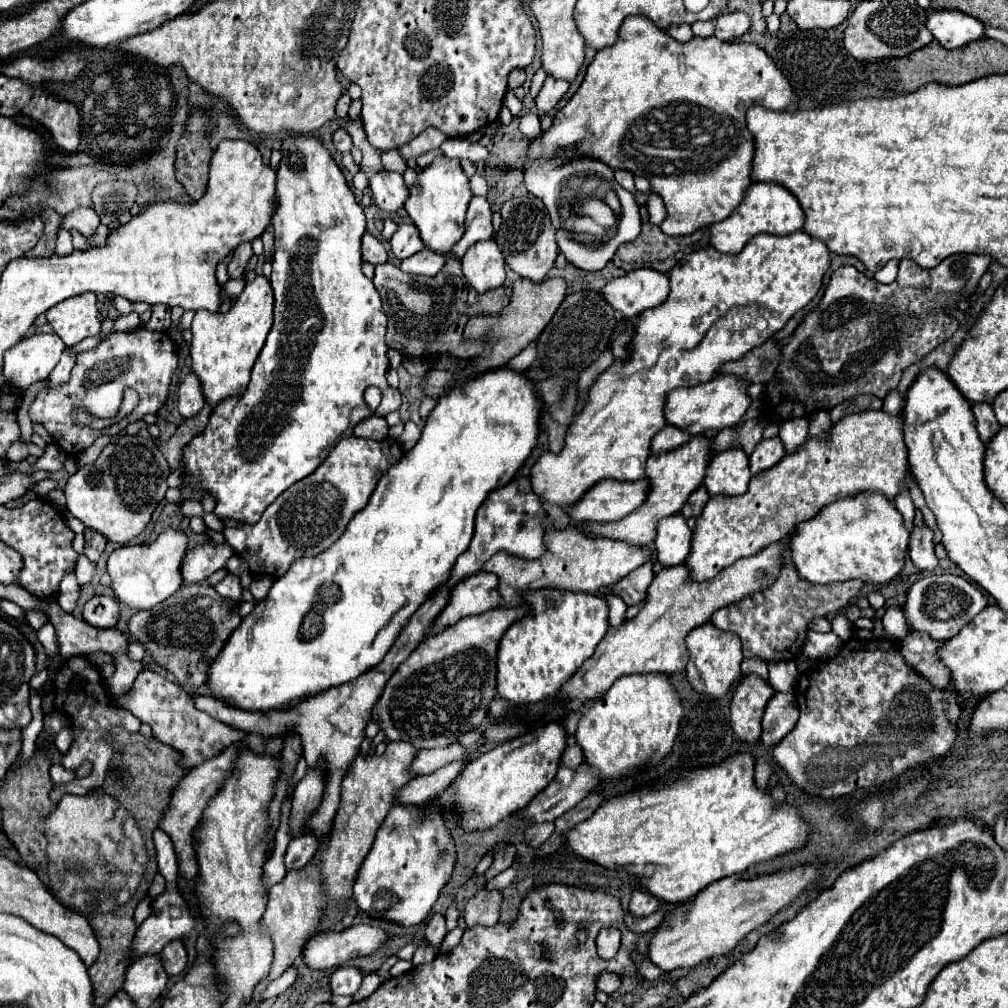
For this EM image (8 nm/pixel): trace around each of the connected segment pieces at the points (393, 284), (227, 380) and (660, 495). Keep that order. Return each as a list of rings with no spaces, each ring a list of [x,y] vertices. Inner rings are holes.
[[[453,257],[447,259],[447,265],[435,277],[421,277],[403,273],[399,267],[385,263],[375,267],[373,283],[381,295],[383,311],[389,319],[385,341],[391,349],[401,351],[403,355],[437,355],[449,353],[459,359],[469,359],[481,353],[483,341],[463,341],[463,327],[469,317],[479,313],[499,313],[507,307],[509,297],[505,289],[499,287],[493,293],[473,293],[473,305],[469,305],[469,283],[461,271],[461,263]],[[429,317],[429,319],[423,319]]]
[[[259,275],[255,281],[247,283],[235,305],[225,313],[197,311],[191,325],[191,371],[201,381],[201,391],[205,401],[215,407],[227,397],[241,395],[249,385],[249,373],[261,347],[265,345],[265,335],[273,323],[273,289],[269,281]]]
[[[697,435],[687,445],[679,447],[675,451],[649,455],[649,459],[645,463],[645,479],[649,481],[649,493],[647,493],[645,503],[621,521],[585,525],[583,529],[587,531],[587,535],[589,537],[593,537],[593,535],[595,537],[607,537],[607,539],[615,539],[615,541],[619,539],[619,541],[625,541],[625,543],[641,547],[641,549],[643,547],[653,547],[657,521],[663,519],[663,517],[669,517],[669,515],[677,515],[683,509],[689,495],[701,485],[701,481],[705,477],[707,463],[709,463],[709,457],[711,457],[709,449],[711,449],[711,441]]]

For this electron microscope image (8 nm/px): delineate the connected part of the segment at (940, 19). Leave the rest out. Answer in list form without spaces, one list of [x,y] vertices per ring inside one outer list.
[[[955,9],[929,11],[925,19],[925,27],[931,31],[937,42],[947,49],[957,49],[969,41],[977,41],[985,37],[981,21]]]

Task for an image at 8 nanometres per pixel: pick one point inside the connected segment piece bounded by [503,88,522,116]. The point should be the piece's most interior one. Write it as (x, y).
(514, 105)

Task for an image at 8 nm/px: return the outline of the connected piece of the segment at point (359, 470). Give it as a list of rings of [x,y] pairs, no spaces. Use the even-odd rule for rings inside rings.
[[[343,437],[329,453],[329,459],[325,459],[309,479],[301,479],[301,483],[289,487],[281,499],[265,509],[259,523],[227,527],[223,537],[233,545],[235,553],[247,561],[253,575],[271,575],[279,579],[295,559],[319,555],[329,549],[343,535],[349,519],[367,505],[383,473],[401,457],[403,449],[393,439],[371,441]]]

